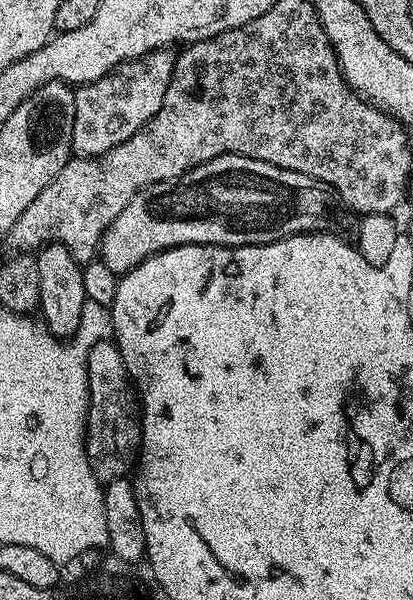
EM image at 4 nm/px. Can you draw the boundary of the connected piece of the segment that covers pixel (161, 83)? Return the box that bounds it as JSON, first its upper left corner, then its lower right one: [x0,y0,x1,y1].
[71,47,177,157]

